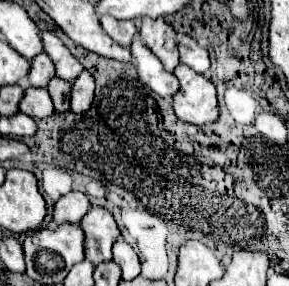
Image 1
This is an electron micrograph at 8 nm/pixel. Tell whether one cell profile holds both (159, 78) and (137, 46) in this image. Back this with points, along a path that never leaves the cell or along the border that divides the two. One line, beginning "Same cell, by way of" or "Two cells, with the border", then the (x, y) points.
Same cell, by way of (145, 62)

